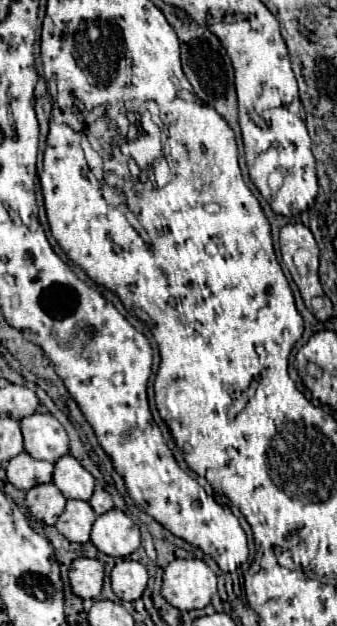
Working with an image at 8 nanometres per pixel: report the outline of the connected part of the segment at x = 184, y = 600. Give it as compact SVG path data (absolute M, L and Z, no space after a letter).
M173 560L163 574L163 598L179 610L205 608L217 592L217 576L203 560Z

